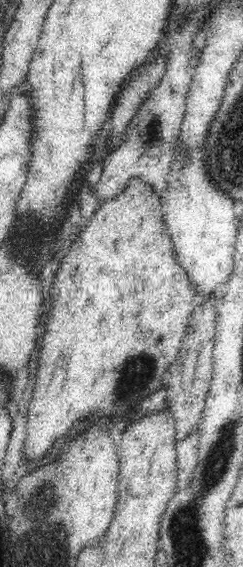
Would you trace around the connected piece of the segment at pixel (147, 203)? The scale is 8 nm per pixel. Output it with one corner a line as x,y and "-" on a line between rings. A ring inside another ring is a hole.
132,178
128,187
118,197
110,198
95,210
91,216
91,221
87,228
79,232
78,238
71,246
68,254
62,258
59,268
55,274
51,284
51,300
52,309
49,311
49,317
45,318
44,336
42,336
39,356
38,368
36,370
36,382
34,382
34,389
32,397
29,401
27,420
27,437
23,443
22,460
32,462
44,458
48,454
48,450
54,446
54,442
58,438
66,436
76,424
86,422
86,420
94,420
94,418
111,418
112,420
120,420
124,417
125,420
130,420
137,410
137,404
154,394
156,390
160,389
162,378
168,372
172,362
178,358
182,340
188,333
190,320
194,314
194,310
199,303
199,294
195,290
195,286
189,281
185,270
178,264
176,255
173,249
167,226
165,225
164,216
165,205
163,200
152,191
152,187
148,187
144,180
139,178
-
132,376
136,376
140,380
140,384
130,382

